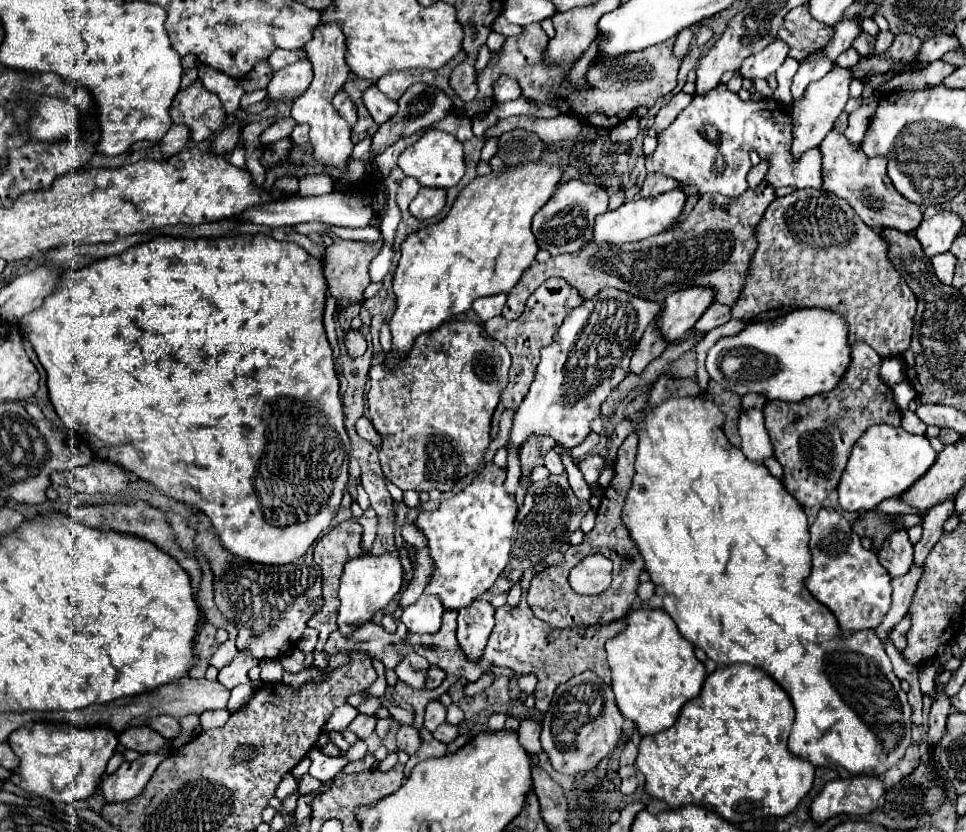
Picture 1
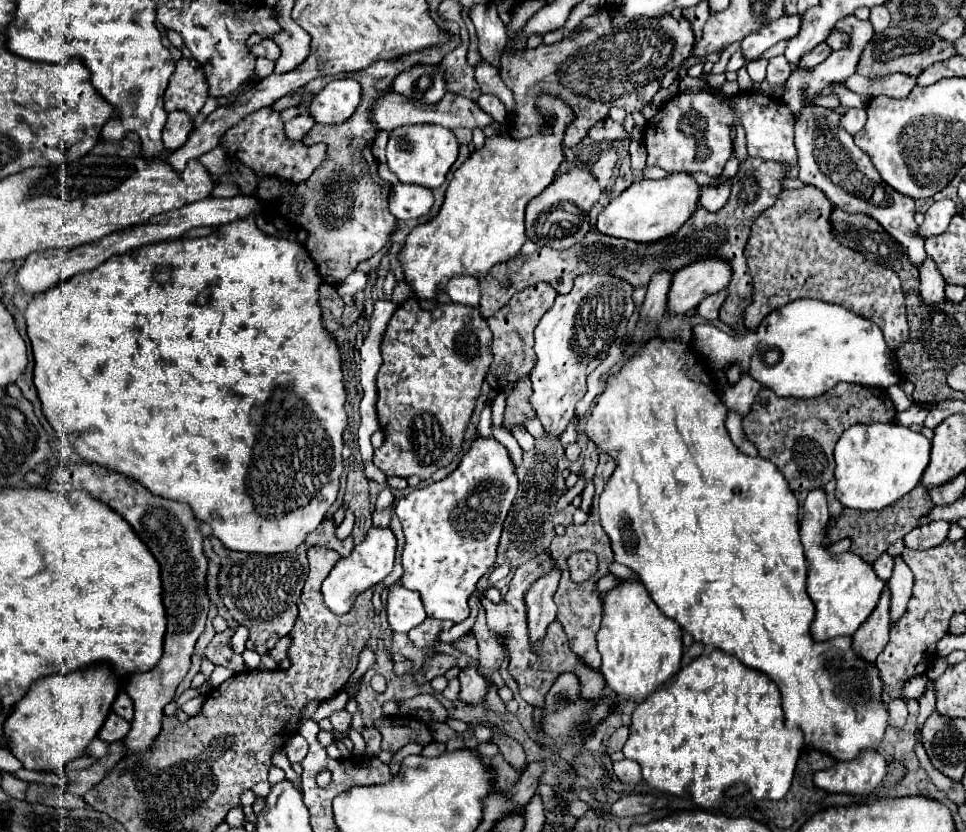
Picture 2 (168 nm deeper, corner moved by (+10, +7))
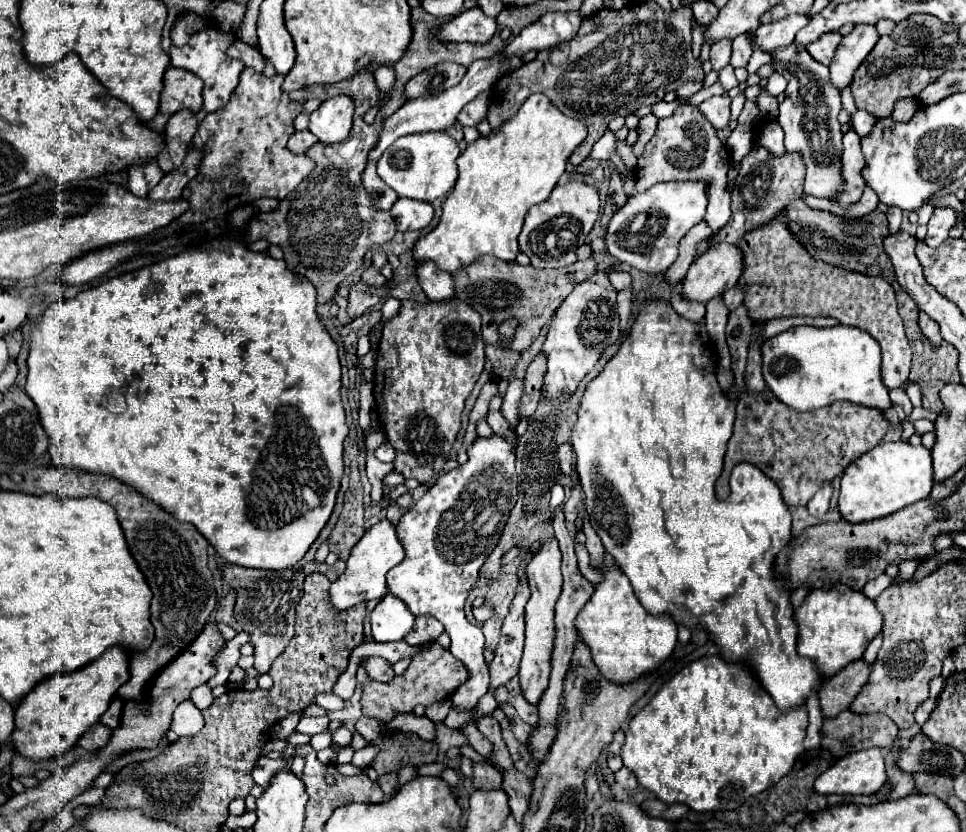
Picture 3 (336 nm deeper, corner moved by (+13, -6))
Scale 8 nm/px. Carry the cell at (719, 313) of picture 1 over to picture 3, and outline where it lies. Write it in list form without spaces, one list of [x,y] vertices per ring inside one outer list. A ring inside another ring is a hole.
[[[738,285],[724,293],[724,303],[726,303],[726,307],[728,307],[730,311],[734,311],[742,301],[744,301],[744,289],[738,287]]]

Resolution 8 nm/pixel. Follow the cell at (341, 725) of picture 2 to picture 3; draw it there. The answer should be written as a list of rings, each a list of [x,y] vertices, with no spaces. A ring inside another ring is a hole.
[[[302,717],[296,729],[300,733],[306,733],[306,735],[322,733],[328,729],[328,717]]]

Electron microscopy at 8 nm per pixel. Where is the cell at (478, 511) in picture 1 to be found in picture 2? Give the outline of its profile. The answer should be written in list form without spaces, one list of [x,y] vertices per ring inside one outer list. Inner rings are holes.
[[[477,438],[455,472],[397,502],[395,512],[405,534],[401,584],[421,594],[427,616],[453,622],[469,616],[467,600],[477,580],[495,564],[499,536],[515,494],[517,476],[507,448],[495,438]]]

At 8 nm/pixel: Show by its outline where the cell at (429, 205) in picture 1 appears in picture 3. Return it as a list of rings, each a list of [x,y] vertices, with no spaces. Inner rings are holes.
[[[398,199],[390,209],[390,215],[398,227],[398,231],[424,229],[434,217],[434,209],[430,203],[416,199]]]

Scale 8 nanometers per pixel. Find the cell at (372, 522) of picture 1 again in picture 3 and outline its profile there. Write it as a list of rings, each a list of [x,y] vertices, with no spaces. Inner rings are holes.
[[[226,565],[222,569],[222,575],[238,593],[234,617],[238,623],[242,623],[244,631],[250,633],[250,643],[256,649],[254,669],[258,671],[258,675],[264,675],[268,673],[272,661],[278,655],[282,655],[282,651],[294,637],[294,611],[300,601],[300,591],[306,575],[302,569],[264,571],[264,569],[246,569],[238,565]]]

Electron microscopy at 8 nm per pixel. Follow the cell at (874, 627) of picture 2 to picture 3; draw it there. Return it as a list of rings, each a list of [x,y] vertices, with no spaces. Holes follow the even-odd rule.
[[[858,659],[856,663],[850,663],[832,683],[824,685],[818,693],[820,697],[820,709],[824,717],[836,717],[844,709],[850,707],[850,703],[856,699],[860,689],[864,687],[866,679],[870,675],[870,665],[864,663],[864,659]]]

